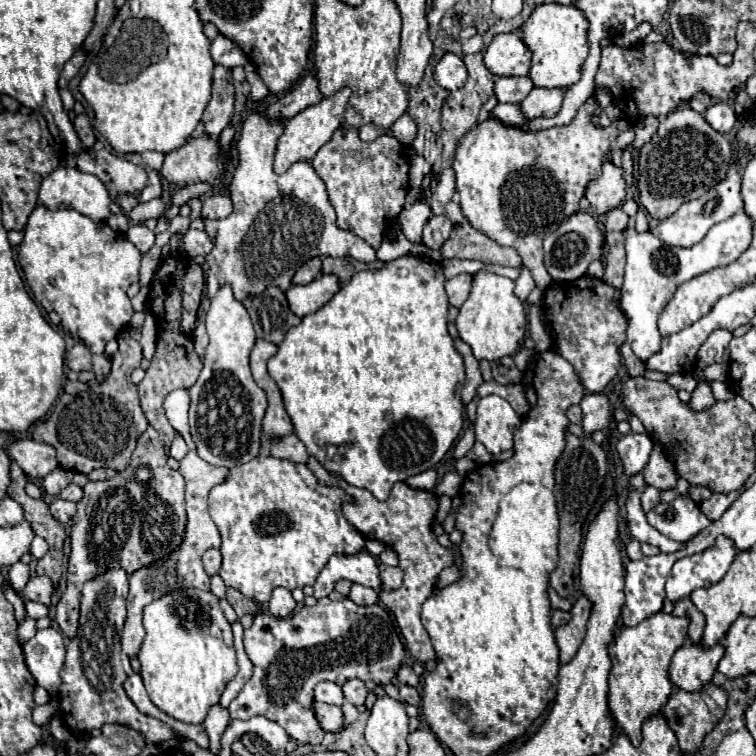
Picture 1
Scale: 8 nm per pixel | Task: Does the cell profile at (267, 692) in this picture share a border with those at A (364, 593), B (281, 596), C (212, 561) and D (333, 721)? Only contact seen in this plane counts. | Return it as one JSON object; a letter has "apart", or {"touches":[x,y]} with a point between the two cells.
{"A":{"touches":[361,605]},"B":{"touches":[281,617]},"C":"apart","D":{"touches":[316,717]}}

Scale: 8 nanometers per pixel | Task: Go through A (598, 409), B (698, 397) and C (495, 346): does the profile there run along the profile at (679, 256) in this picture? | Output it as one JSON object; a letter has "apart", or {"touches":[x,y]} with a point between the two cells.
{"A":"apart","B":"apart","C":"apart"}

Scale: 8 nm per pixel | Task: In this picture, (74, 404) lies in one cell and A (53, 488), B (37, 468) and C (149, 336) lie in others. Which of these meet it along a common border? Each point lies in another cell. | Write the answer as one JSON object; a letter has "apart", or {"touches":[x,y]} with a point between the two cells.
{"A":{"touches":[67,469]},"B":{"touches":[49,445]},"C":{"touches":[140,343]}}

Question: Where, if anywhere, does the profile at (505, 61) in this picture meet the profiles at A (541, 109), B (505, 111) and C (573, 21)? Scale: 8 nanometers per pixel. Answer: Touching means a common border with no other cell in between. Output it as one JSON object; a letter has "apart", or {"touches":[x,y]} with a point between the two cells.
{"A":"apart","B":"apart","C":{"touches":[529,49]}}

